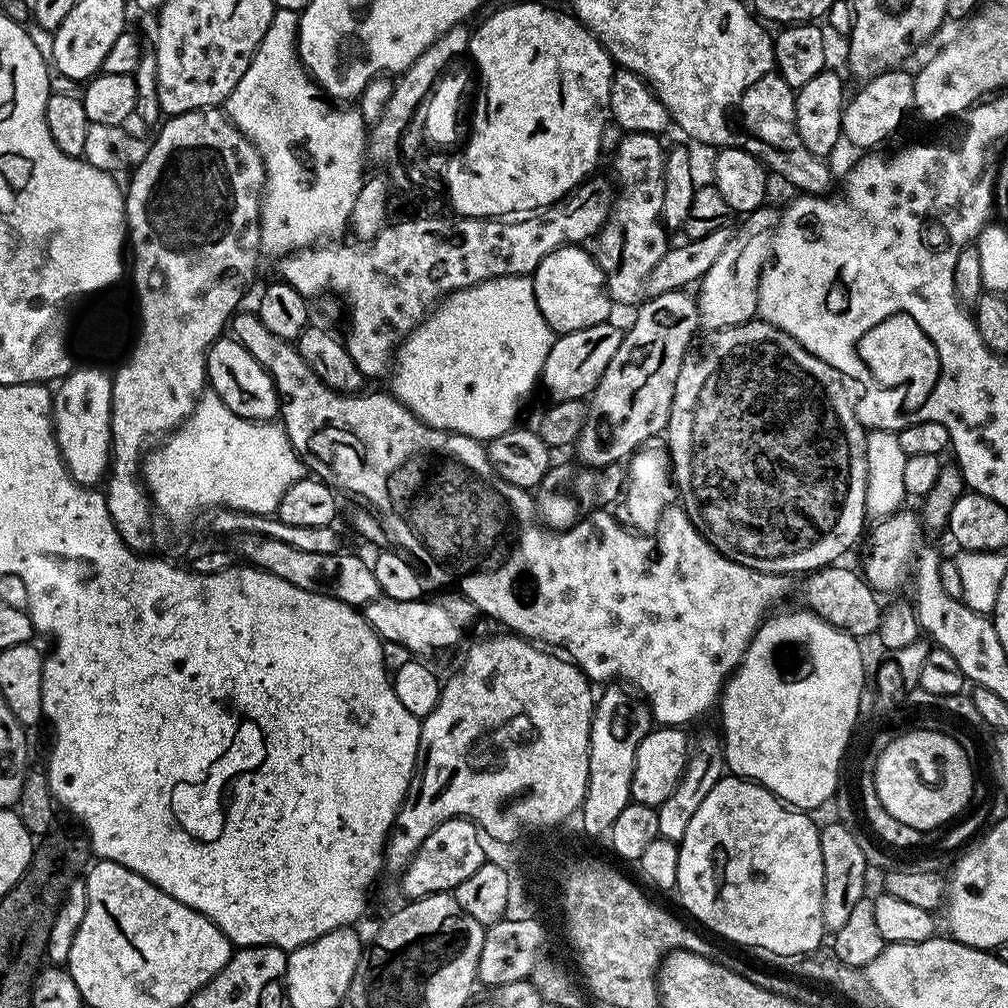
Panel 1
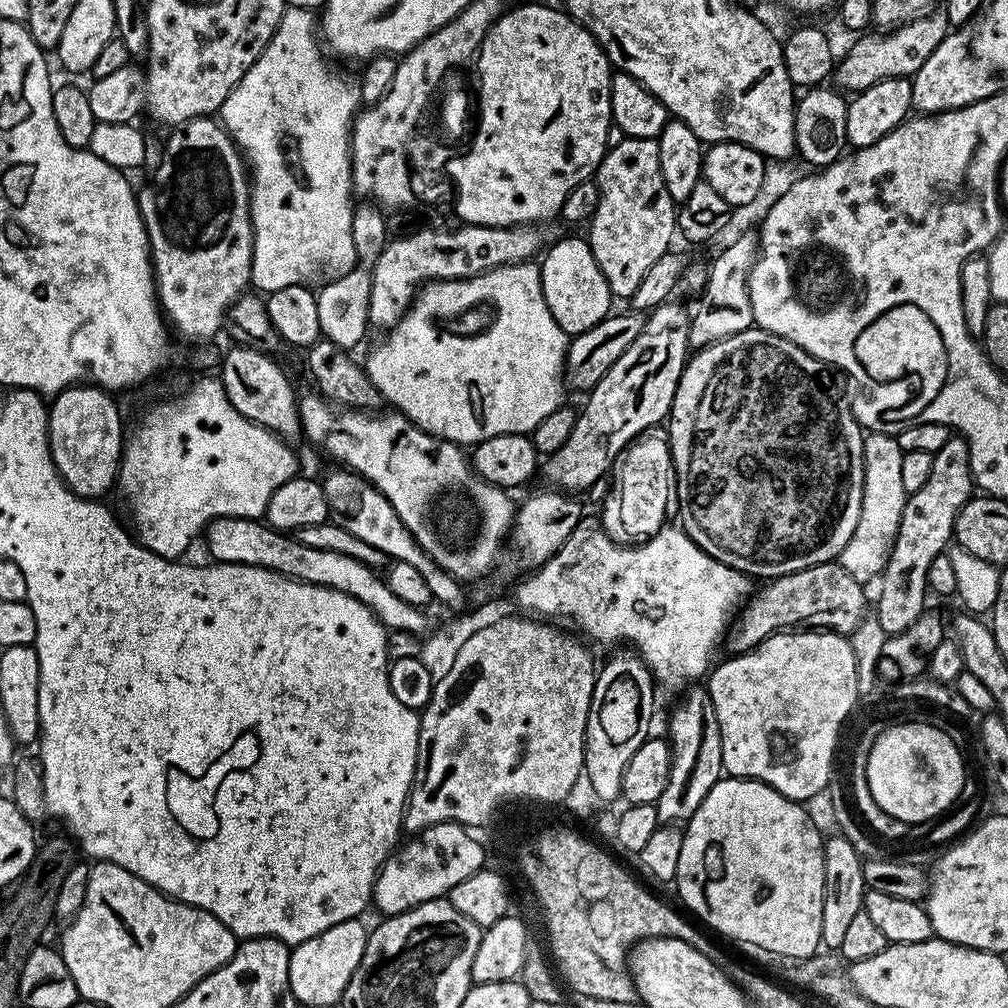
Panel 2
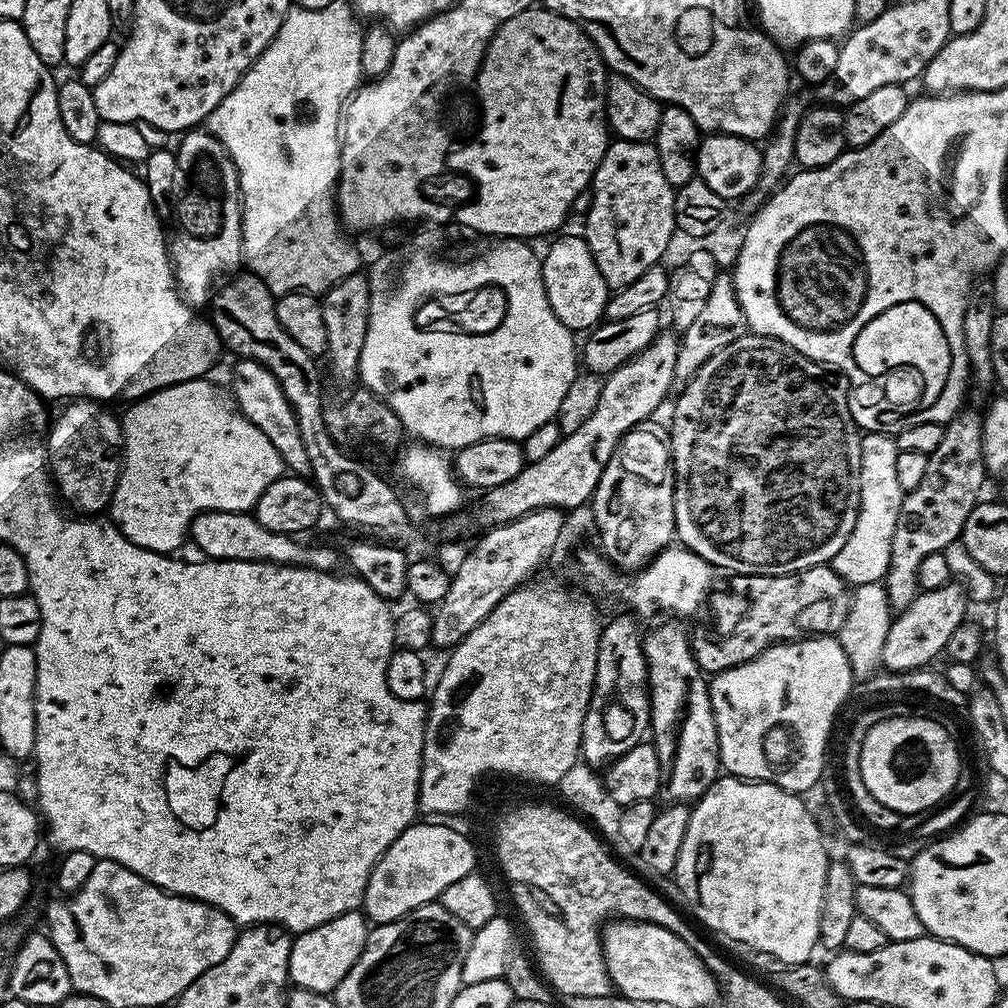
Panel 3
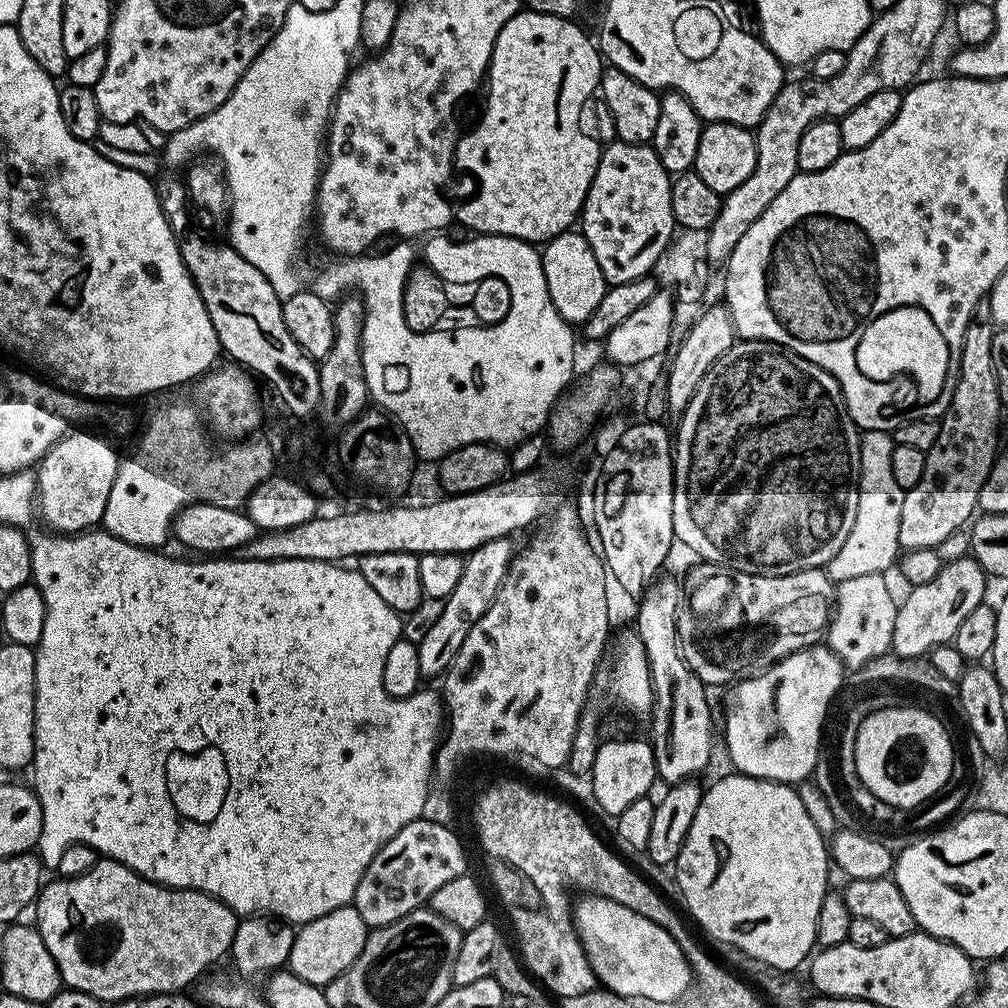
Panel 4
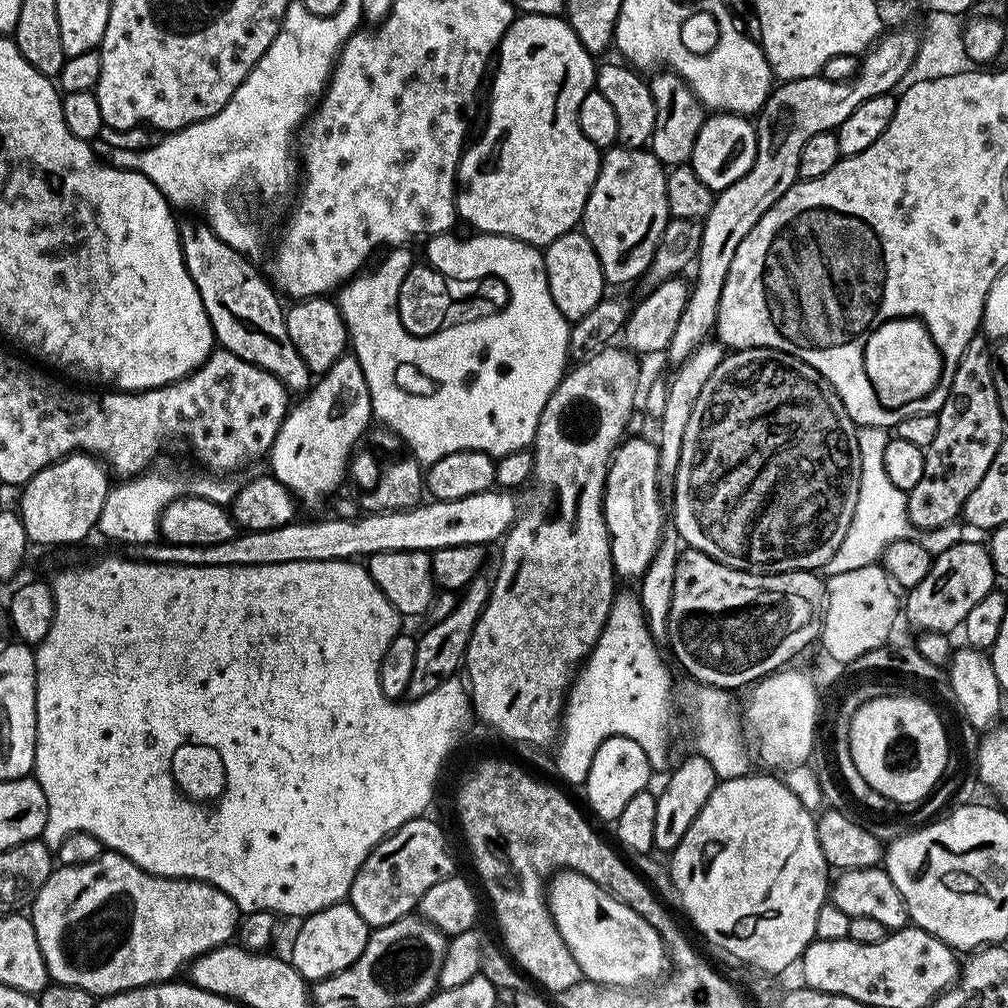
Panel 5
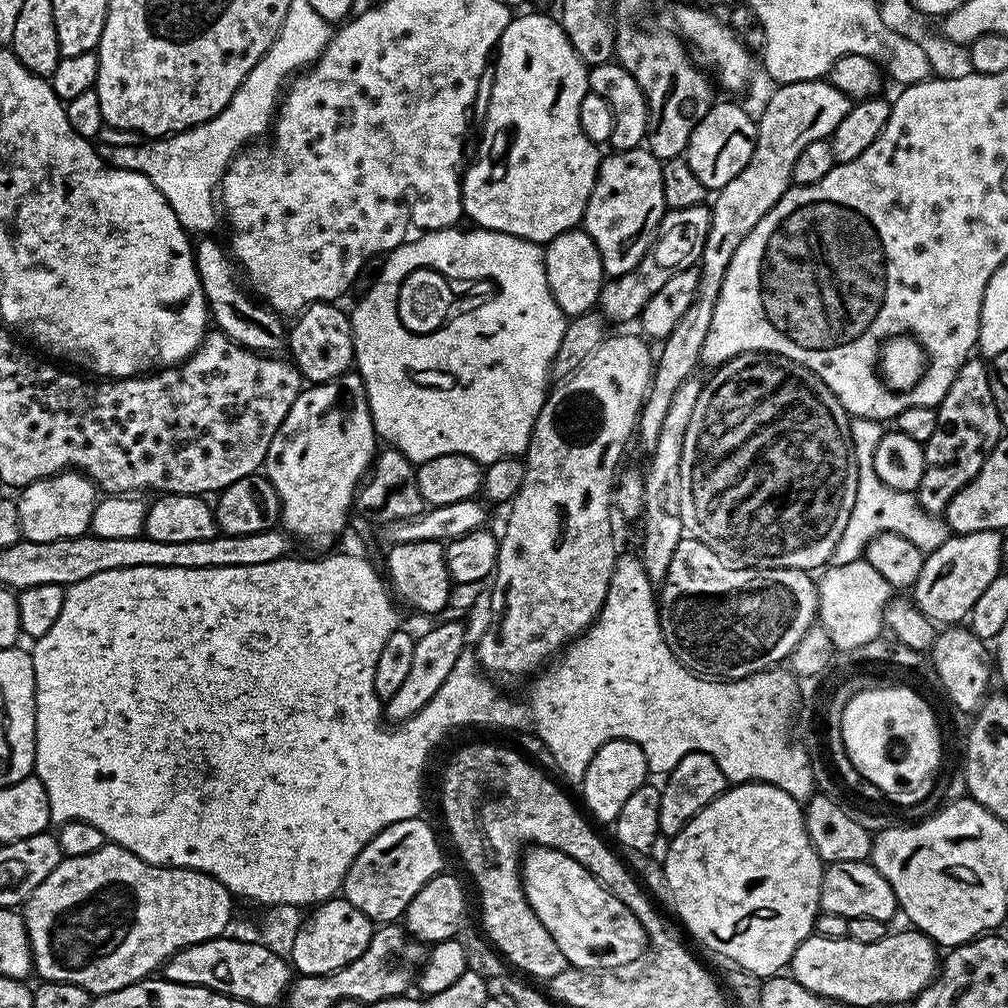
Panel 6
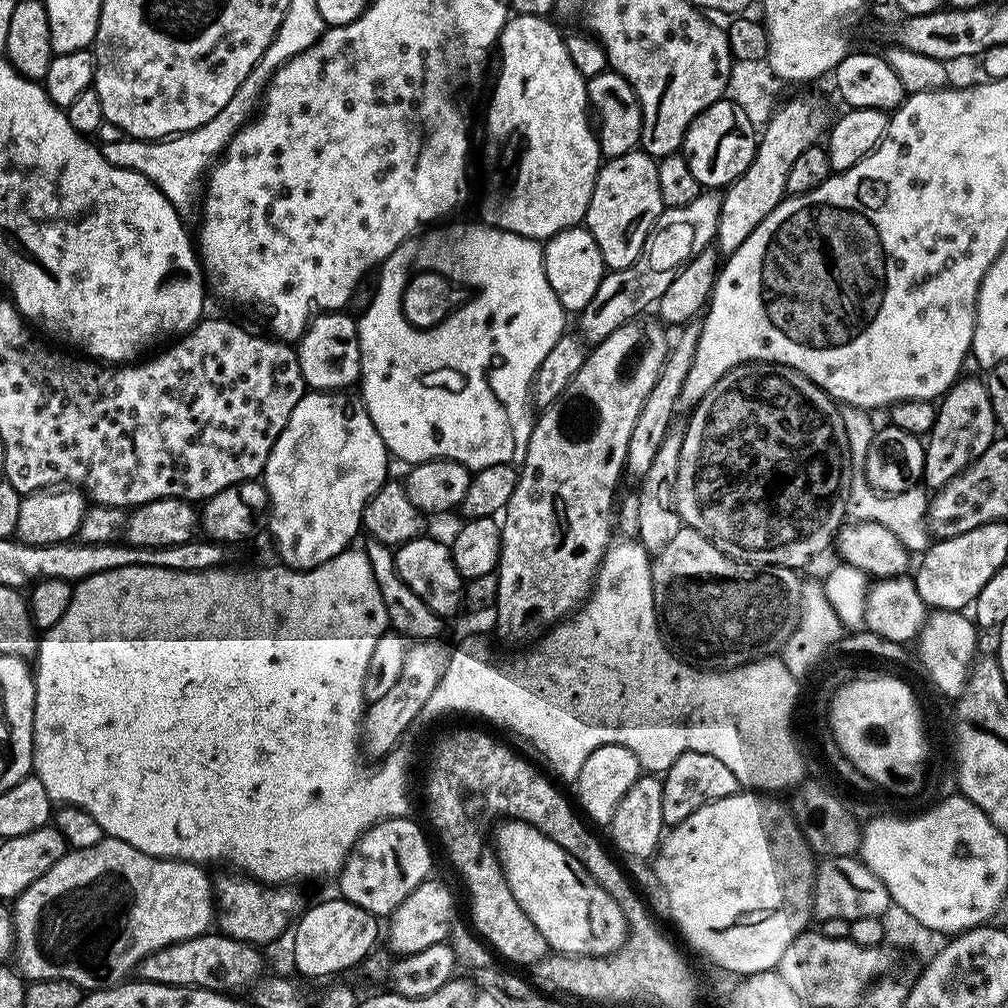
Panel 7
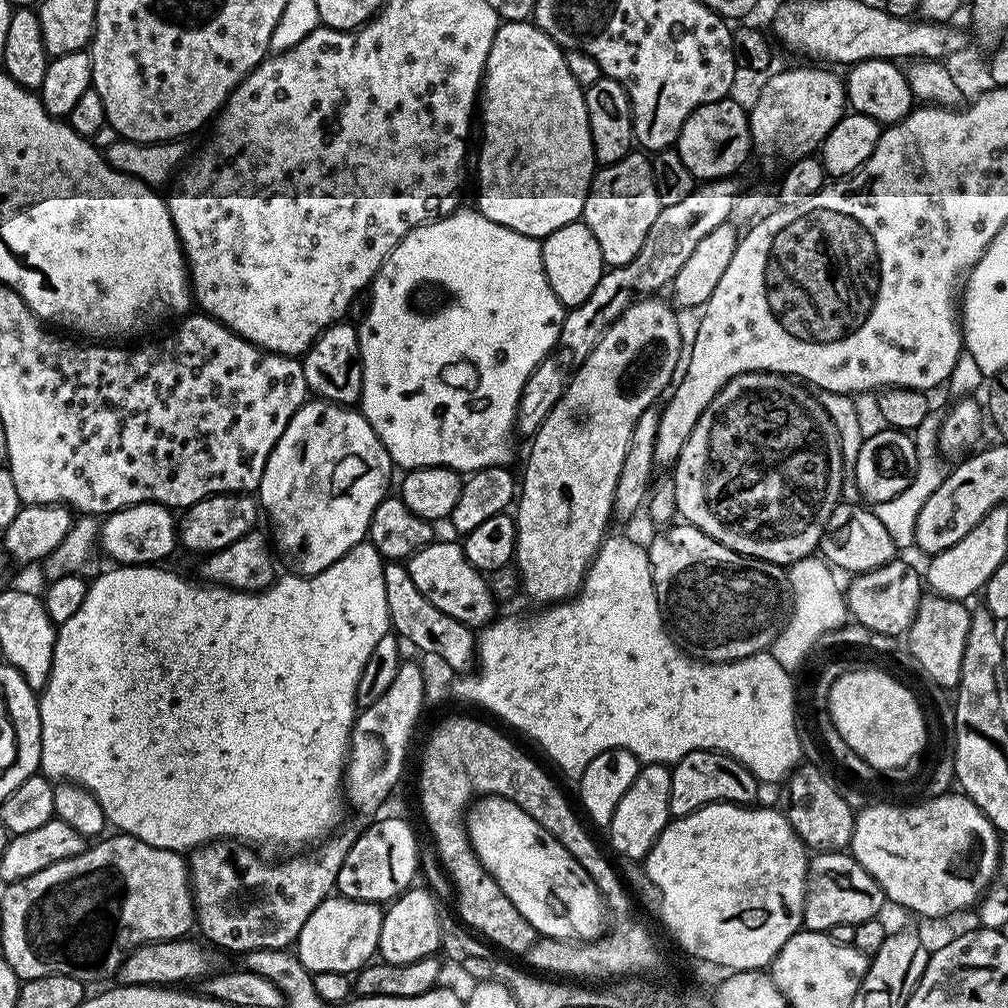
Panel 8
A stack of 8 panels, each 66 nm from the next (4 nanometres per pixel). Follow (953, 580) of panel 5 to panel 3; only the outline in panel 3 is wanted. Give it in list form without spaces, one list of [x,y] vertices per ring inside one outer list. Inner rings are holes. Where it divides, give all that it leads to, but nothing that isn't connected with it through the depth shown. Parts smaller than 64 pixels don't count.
[[[950,582],[934,591],[921,591],[911,606],[891,621],[882,652],[883,667],[887,671],[904,672],[933,663],[930,661],[944,652],[950,635],[965,621],[967,604],[970,604],[967,588],[959,582]]]

